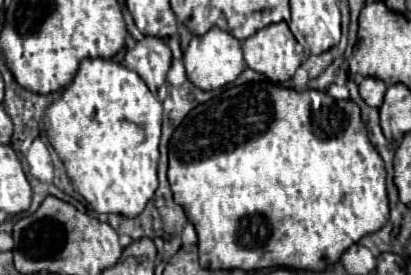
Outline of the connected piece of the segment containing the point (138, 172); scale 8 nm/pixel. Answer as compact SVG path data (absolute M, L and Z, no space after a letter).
M83 59L73 83L49 105L45 113L45 135L63 161L75 191L85 197L95 213L137 217L145 209L157 189L161 115L163 105L149 91L145 81L133 69L127 69L123 61L113 59Z

